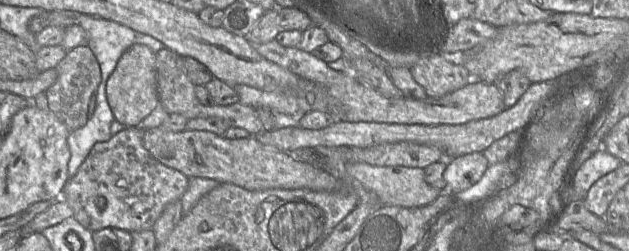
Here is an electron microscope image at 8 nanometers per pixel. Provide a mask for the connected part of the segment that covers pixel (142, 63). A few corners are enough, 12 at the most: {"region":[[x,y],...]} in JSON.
{"region":[[134,44],[107,80],[115,119],[140,127],[159,104],[156,53]]}

